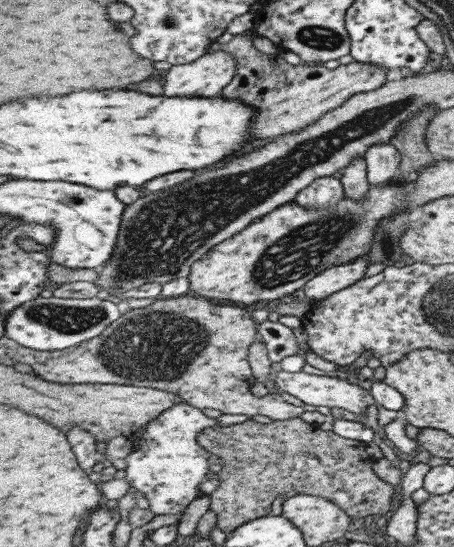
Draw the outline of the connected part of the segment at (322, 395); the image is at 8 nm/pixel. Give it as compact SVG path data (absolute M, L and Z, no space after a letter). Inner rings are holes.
M275 372L273 382L280 392L286 392L296 397L303 404L313 405L315 407L341 408L353 414L363 414L363 411L369 410L373 405L377 406L376 399L373 397L372 391L363 389L360 385L349 383L347 380L338 377L329 377L321 375L313 375L300 372Z

